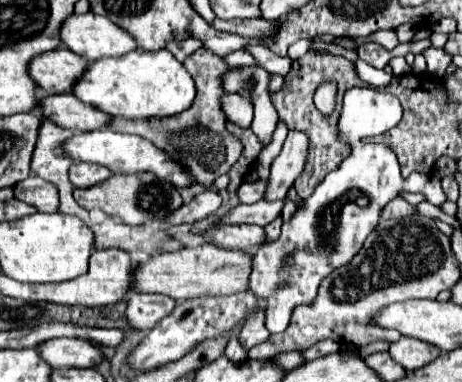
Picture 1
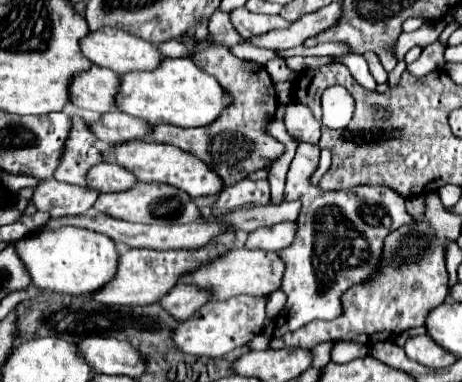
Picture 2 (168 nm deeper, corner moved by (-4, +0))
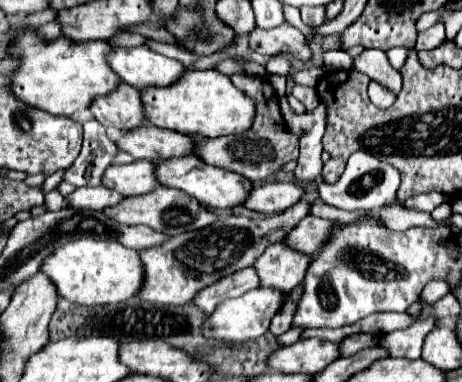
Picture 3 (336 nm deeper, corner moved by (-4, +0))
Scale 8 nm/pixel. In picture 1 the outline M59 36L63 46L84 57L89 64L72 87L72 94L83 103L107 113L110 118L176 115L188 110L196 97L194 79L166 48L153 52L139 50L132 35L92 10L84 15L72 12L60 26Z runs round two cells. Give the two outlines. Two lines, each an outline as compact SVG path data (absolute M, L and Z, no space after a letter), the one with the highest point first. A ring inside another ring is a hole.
M92 10L84 15L72 12L71 16L64 19L63 26L60 26L59 36L63 46L84 57L88 64L103 57L120 57L138 48L132 35L118 27L116 23L112 23L112 20L93 13Z
M164 49L159 51L130 51L120 57L103 57L93 61L80 75L72 94L83 103L107 113L110 118L163 118L180 114L191 107L196 97L194 79L183 63Z

